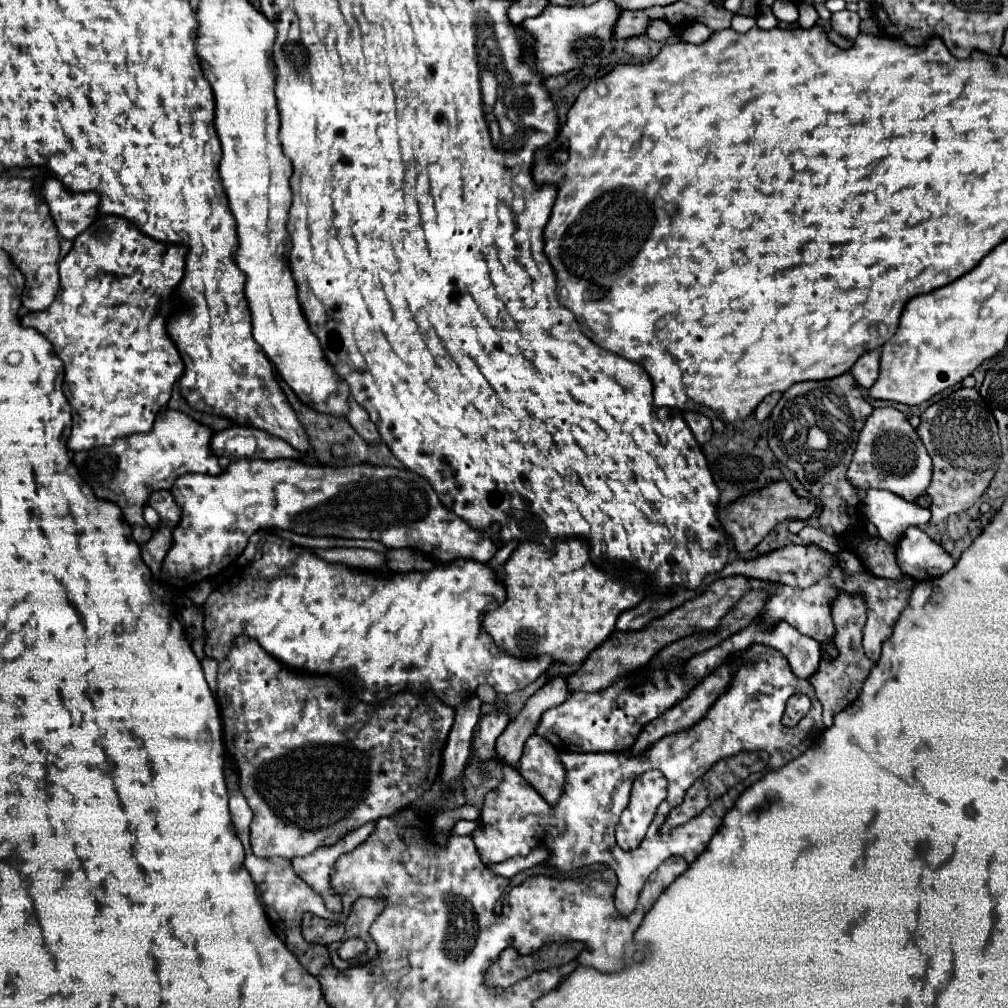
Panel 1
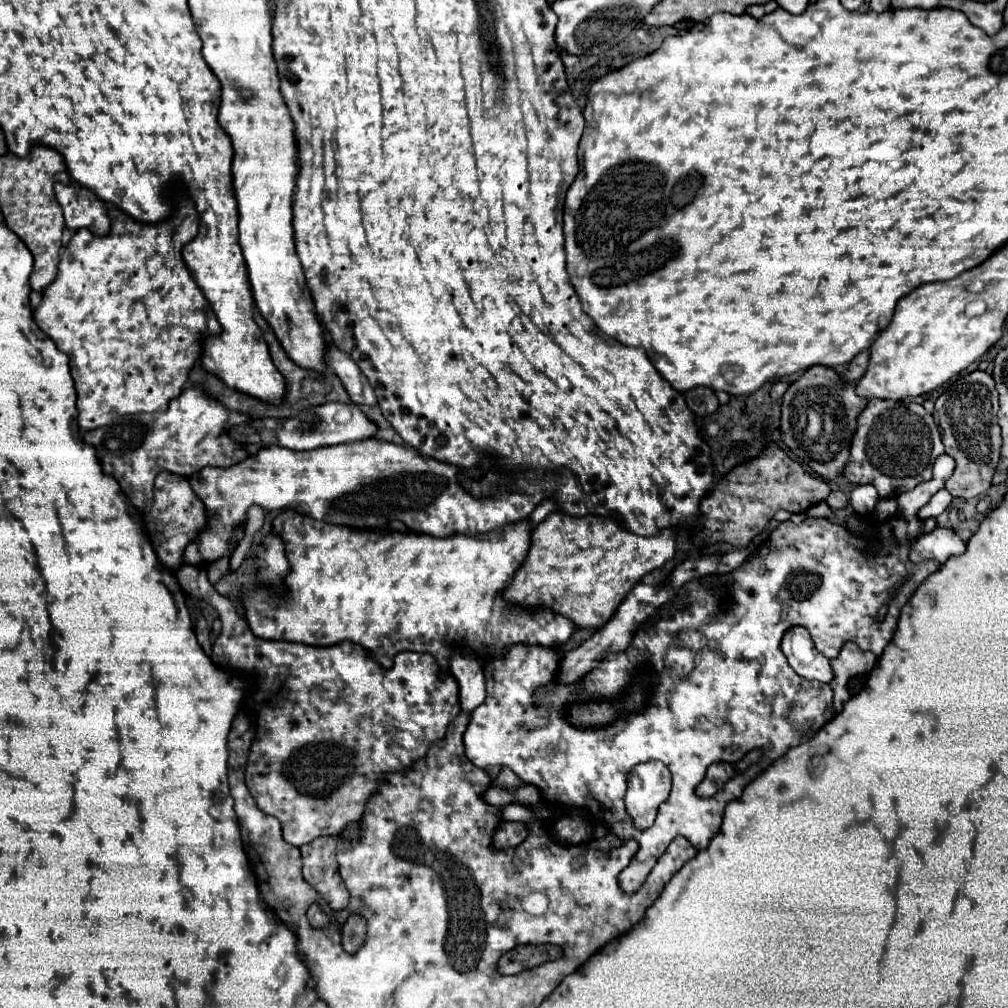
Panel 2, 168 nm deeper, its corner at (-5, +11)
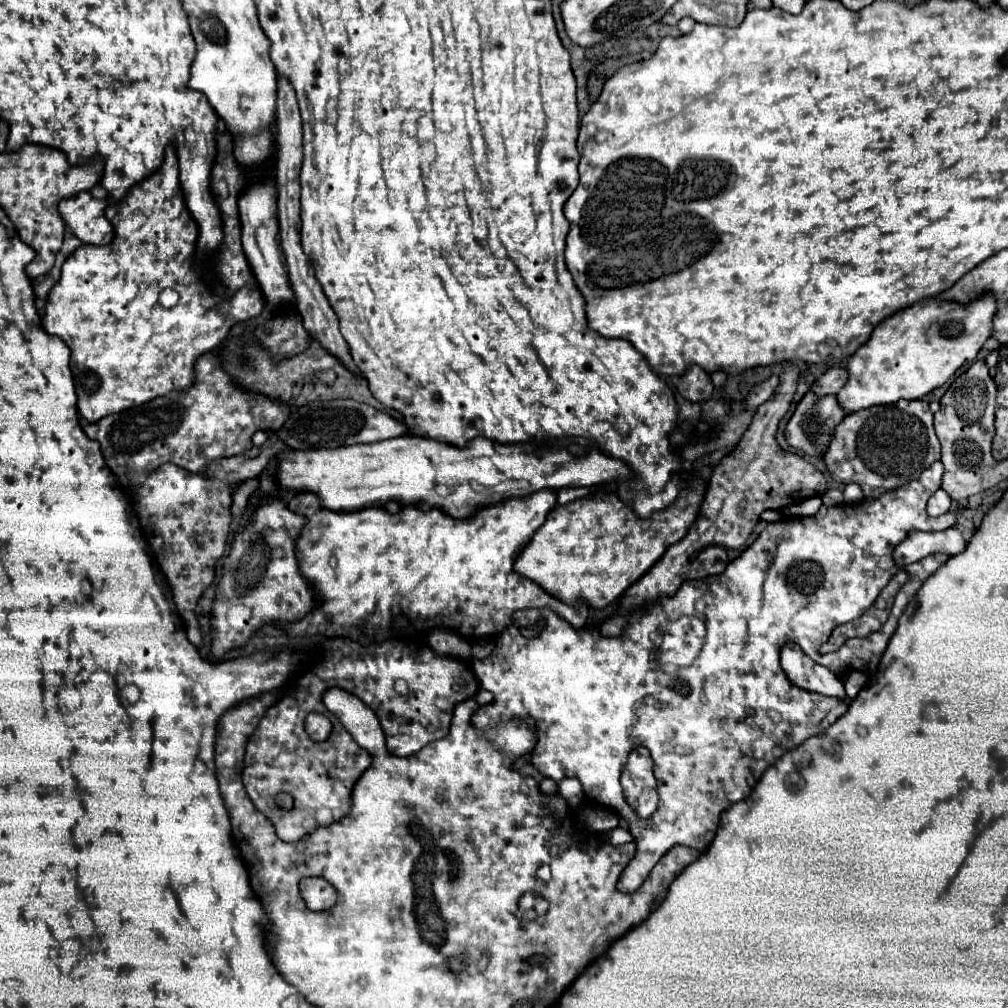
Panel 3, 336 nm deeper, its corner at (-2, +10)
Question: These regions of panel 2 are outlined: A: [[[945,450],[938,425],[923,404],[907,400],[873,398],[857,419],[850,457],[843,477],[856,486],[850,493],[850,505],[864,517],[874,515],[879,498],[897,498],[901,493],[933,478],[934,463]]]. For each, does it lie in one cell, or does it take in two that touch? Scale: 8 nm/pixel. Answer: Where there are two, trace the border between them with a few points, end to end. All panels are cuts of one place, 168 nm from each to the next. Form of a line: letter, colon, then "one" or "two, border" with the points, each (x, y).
A: two, border (856, 486), (858, 484), (870, 483), (876, 488), (880, 496)

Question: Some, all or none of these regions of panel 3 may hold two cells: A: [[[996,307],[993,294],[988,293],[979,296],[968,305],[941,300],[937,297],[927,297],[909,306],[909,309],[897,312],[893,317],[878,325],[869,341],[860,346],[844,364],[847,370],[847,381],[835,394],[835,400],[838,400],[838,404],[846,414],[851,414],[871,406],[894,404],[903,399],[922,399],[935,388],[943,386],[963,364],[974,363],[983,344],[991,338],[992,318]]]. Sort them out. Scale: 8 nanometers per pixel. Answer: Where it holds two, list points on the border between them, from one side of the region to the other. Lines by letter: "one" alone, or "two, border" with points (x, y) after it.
A: one

